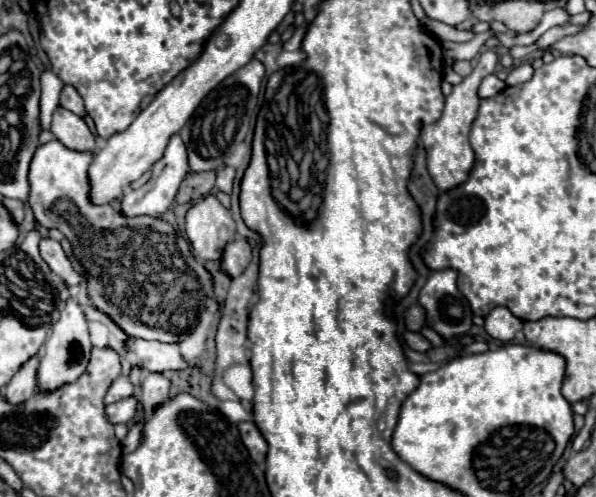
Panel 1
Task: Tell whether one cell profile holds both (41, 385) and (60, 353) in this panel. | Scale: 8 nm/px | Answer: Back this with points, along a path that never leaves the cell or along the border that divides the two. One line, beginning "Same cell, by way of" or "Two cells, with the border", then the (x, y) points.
Same cell, by way of (51, 369)

